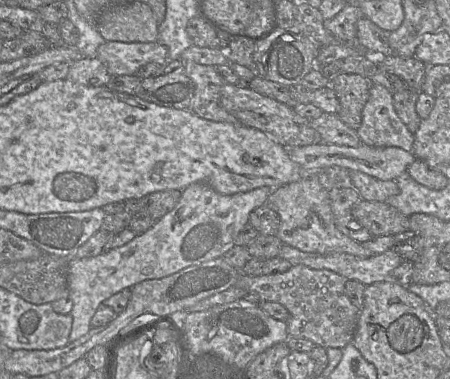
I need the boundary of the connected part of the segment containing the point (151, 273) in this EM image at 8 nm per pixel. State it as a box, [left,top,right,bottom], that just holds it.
[67,183,271,341]

